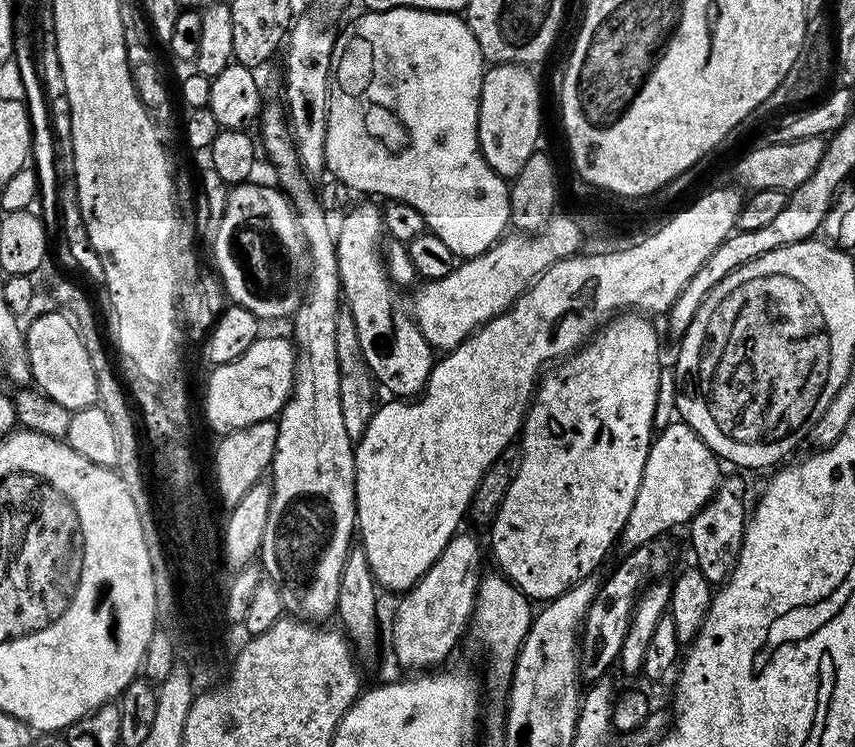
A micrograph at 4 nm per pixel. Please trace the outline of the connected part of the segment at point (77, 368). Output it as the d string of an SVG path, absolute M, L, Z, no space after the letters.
M60 310L55 311L44 312L32 325L27 325L24 346L28 353L28 369L32 371L32 380L39 391L74 413L97 403L98 382L79 327L71 316Z

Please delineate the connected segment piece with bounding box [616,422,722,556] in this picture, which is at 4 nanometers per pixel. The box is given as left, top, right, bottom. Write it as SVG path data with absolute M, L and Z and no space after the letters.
M675 422L655 433L650 450L646 454L646 466L642 470L642 482L638 494L620 532L617 551L628 555L638 546L668 534L671 528L687 525L689 520L706 506L706 502L720 485L722 479L721 461L712 453L710 446L688 424Z

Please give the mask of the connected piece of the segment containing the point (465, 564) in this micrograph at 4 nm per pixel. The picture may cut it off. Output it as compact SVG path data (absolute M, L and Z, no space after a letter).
M457 531L450 538L434 566L399 597L400 605L392 616L392 652L402 667L412 668L408 670L432 670L443 665L443 660L455 650L460 635L463 632L465 635L469 627L482 569L480 544L464 531Z

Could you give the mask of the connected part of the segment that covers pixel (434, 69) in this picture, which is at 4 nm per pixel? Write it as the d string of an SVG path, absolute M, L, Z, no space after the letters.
M391 8L385 12L365 11L364 16L345 23L339 29L332 51L332 71L328 82L328 125L326 126L326 168L342 183L356 192L384 196L385 201L401 200L424 216L425 229L442 238L458 258L480 256L505 235L510 224L508 205L509 181L499 176L486 162L478 142L478 106L486 71L486 61L478 46L478 38L470 30L467 19L455 12L428 12L424 8Z

